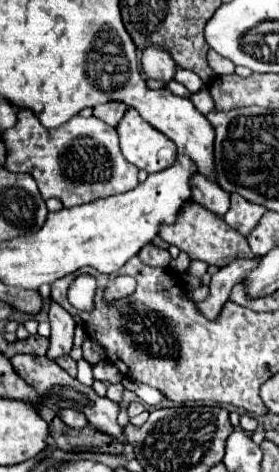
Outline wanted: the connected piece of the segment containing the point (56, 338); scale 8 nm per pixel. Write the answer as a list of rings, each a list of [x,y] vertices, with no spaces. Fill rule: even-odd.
[[[51,303],[49,309],[49,325],[51,325],[51,335],[49,335],[49,349],[47,349],[47,359],[55,361],[57,357],[69,355],[73,347],[73,329],[75,321],[73,317],[57,303]]]

